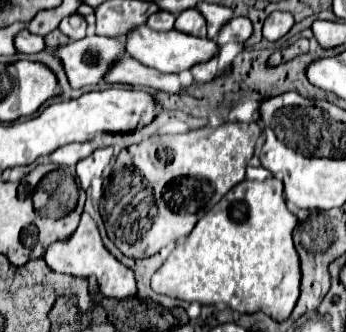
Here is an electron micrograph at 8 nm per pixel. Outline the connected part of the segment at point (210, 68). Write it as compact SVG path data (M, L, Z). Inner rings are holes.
M213 57L213 59L209 59L207 63L199 63L199 65L193 65L191 69L191 75L193 75L193 79L197 81L197 83L207 83L207 81L211 81L211 79L215 79L215 75L217 75L217 57Z

